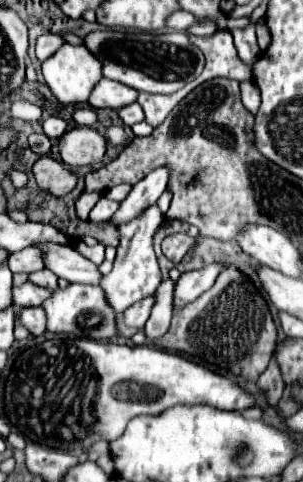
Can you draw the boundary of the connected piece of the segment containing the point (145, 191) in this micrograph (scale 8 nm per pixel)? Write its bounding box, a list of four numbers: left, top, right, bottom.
[111,169,169,227]

